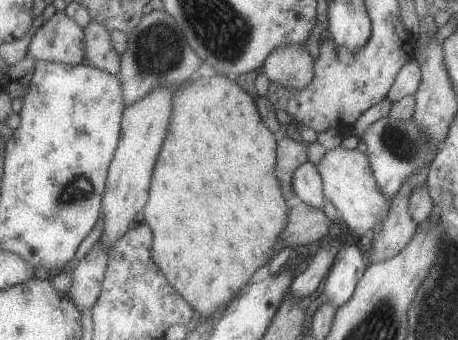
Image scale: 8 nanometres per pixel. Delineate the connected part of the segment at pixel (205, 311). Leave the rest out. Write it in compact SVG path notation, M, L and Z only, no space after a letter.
M217 74L213 77L198 77L175 88L171 123L168 127L167 137L164 140L160 154L156 159L154 172L149 188L149 199L143 208L144 220L153 232L152 260L162 269L168 282L182 295L182 298L195 310L195 314L204 319L214 315L220 308L229 307L246 286L254 272L266 264L270 264L274 256L283 249L281 234L287 225L288 207L283 195L281 184L276 174L277 141L276 136L269 126L262 120L257 102L240 85L224 75Z

